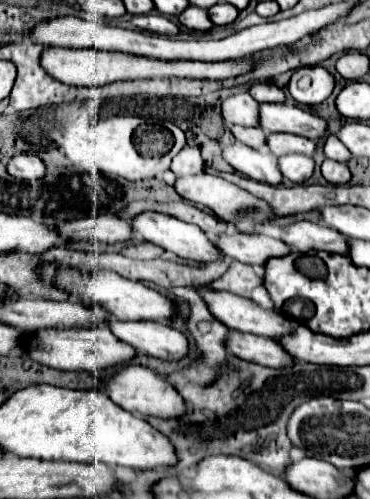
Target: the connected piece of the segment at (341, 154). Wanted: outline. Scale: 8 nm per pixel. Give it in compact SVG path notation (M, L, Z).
M330 134L326 138L326 142L324 142L324 154L326 154L326 158L338 160L338 162L348 162L348 158L350 158L348 148L338 140L336 134Z

